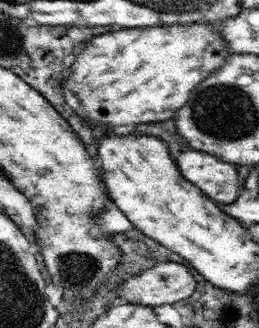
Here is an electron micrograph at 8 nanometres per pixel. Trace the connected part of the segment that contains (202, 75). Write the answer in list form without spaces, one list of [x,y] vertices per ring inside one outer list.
[[[219,23],[176,24],[171,26],[135,27],[132,29],[121,28],[117,31],[110,31],[108,29],[102,30],[102,32],[107,32],[107,34],[95,34],[91,40],[87,40],[87,46],[79,54],[75,55],[74,63],[71,66],[68,75],[66,77],[63,76],[61,87],[63,87],[63,89],[68,88],[73,91],[77,100],[79,100],[79,110],[82,110],[87,114],[87,125],[91,125],[91,127],[95,127],[99,130],[112,128],[116,131],[123,131],[135,129],[136,126],[141,123],[154,123],[155,121],[173,119],[176,116],[177,109],[180,109],[181,106],[185,106],[193,88],[195,88],[197,84],[201,84],[201,82],[203,82],[203,80],[205,80],[213,70],[221,68],[221,66],[229,60],[229,56],[231,56],[231,52],[225,49],[225,39],[221,37],[221,33],[219,33],[219,29],[217,29],[218,26]]]

